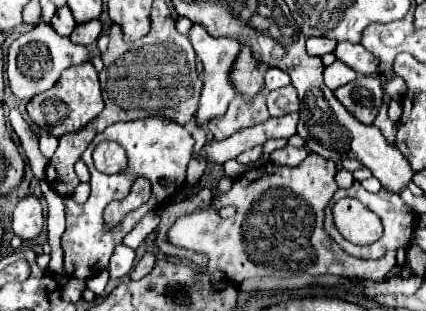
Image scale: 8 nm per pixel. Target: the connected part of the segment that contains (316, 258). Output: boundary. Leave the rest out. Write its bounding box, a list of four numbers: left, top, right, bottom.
[167,151,406,283]

